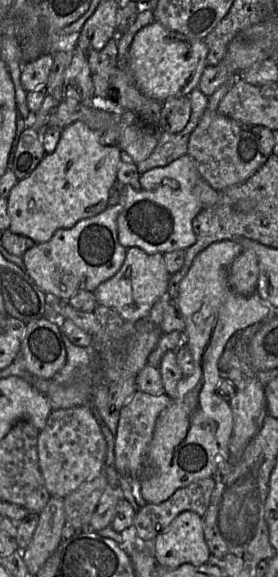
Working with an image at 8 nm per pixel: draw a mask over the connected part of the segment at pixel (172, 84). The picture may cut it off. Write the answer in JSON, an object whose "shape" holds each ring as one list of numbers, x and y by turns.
{"shape":[[154,20,135,34,129,47,127,63,139,91,148,98,163,102,168,98,189,95,198,87,207,66,207,54,208,48,203,39,171,31]]}

